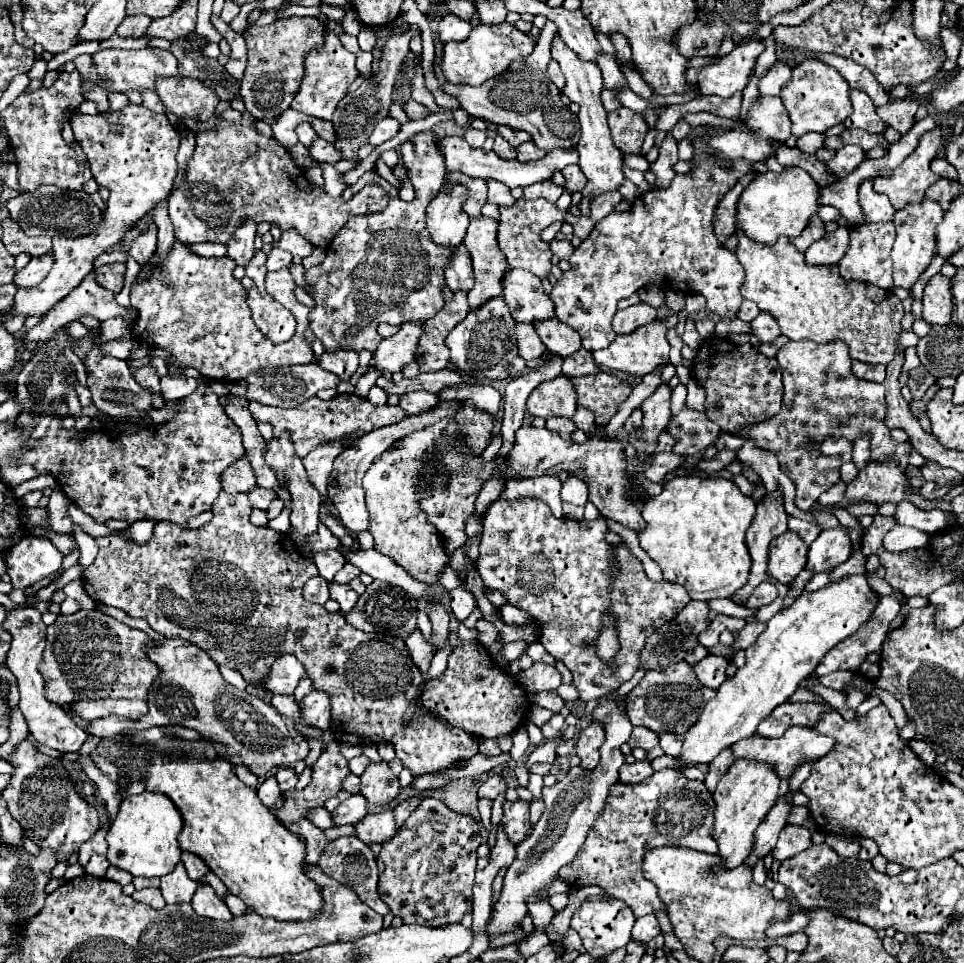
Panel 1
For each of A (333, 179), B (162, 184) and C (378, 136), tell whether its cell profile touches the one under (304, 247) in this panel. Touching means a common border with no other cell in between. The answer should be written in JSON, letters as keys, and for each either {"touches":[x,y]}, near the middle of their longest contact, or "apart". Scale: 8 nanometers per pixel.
{"A":"apart","B":"apart","C":"apart"}

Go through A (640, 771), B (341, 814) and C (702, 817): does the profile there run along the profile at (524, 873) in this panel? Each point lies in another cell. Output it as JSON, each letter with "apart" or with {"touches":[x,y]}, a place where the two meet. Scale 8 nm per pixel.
{"A":{"touches":[618,772]},"B":"apart","C":{"touches":[589,831]}}

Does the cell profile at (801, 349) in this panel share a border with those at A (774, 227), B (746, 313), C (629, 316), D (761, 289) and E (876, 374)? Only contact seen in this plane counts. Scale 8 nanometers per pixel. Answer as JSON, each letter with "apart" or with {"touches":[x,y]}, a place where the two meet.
{"A":"apart","B":"apart","C":"apart","D":{"touches":[825,343]},"E":{"touches":[862,378]}}

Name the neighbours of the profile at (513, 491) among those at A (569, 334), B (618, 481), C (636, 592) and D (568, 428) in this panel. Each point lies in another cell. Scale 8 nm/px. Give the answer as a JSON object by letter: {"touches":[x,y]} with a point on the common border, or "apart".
{"A":"apart","B":{"touches":[531,477]},"C":{"touches":[535,498]},"D":"apart"}

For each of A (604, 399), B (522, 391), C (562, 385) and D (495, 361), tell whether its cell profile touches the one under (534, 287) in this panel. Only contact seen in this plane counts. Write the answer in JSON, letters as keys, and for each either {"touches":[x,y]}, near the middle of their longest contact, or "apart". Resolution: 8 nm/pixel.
{"A":"apart","B":"apart","C":"apart","D":{"touches":[508,308]}}

